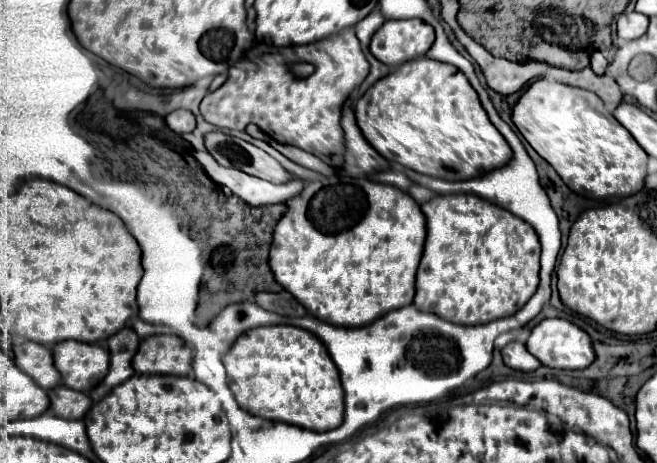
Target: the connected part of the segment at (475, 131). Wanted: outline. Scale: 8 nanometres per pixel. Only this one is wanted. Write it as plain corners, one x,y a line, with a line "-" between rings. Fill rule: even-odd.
427,57
407,61
387,73
383,79
375,81
367,93
355,103
355,119
367,143
389,163
399,163
423,175
451,179
469,179
479,173
491,171
491,167
503,167
511,159
511,149
507,141
489,123
475,89
469,85
467,77
455,67

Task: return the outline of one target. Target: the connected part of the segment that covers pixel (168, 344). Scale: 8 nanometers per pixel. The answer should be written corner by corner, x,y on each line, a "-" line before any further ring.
151,335
141,339
133,357
139,375
191,375
193,349
177,335

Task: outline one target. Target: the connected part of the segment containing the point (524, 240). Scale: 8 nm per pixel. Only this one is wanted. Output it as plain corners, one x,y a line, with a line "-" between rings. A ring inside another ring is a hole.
469,193
435,195
421,205
421,211
427,219
427,239
417,269
417,295
413,299
417,309
435,313
453,323
477,325
509,317
531,299
539,285
541,245
529,223
511,215
507,209

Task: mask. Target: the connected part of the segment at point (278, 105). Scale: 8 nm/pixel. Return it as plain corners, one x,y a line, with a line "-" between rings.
343,29
327,39
311,43
311,59
307,63
311,63
315,71
307,79
295,79
287,69
289,61
299,61
295,47
273,47
273,45
257,43
243,55
243,59
237,61
237,65
233,63
229,67
227,81
219,89
203,97
199,111
207,123
219,129
243,131
249,123
255,123
269,137
295,145
307,153
313,153
333,167
341,167
343,165
343,131
339,129
339,107
343,105
343,101
347,101
353,89
357,89
363,83
363,79
369,73
367,59
363,57
363,53
353,51
353,47
359,47
359,39
355,37
353,29

